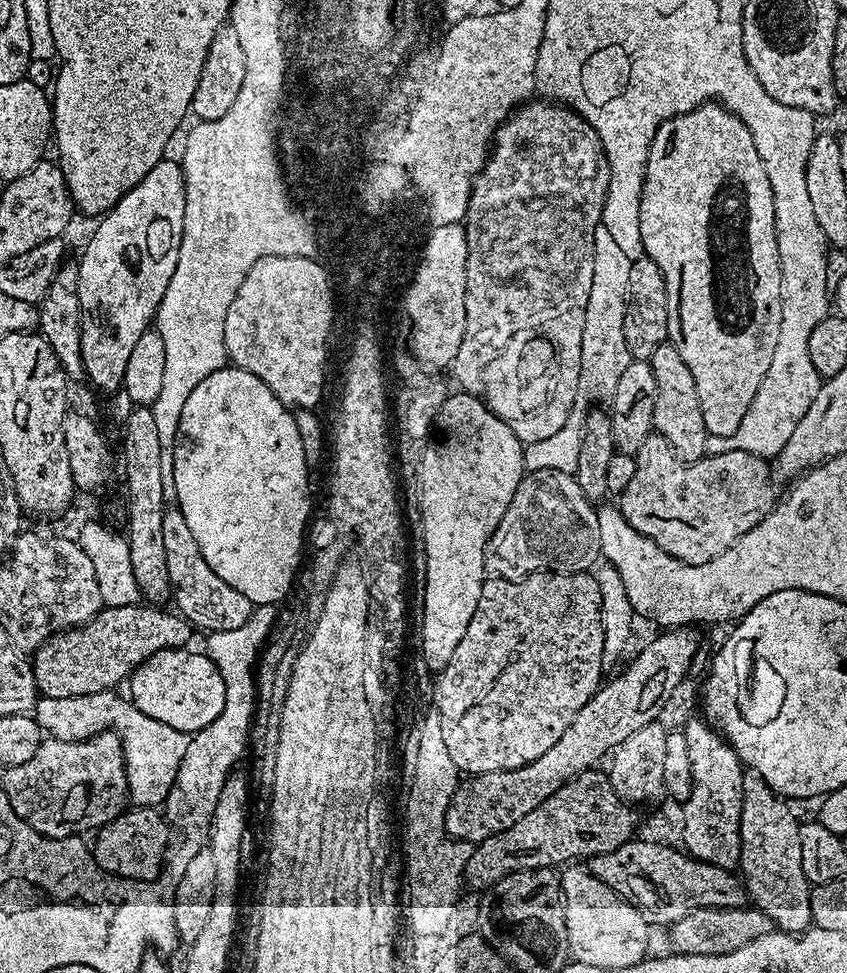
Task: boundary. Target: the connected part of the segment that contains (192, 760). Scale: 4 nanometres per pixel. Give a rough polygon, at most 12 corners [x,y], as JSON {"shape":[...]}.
{"shape":[[277,605],[209,632],[222,714],[191,733],[163,815],[185,862],[206,847],[226,778],[246,756],[256,665]]}

